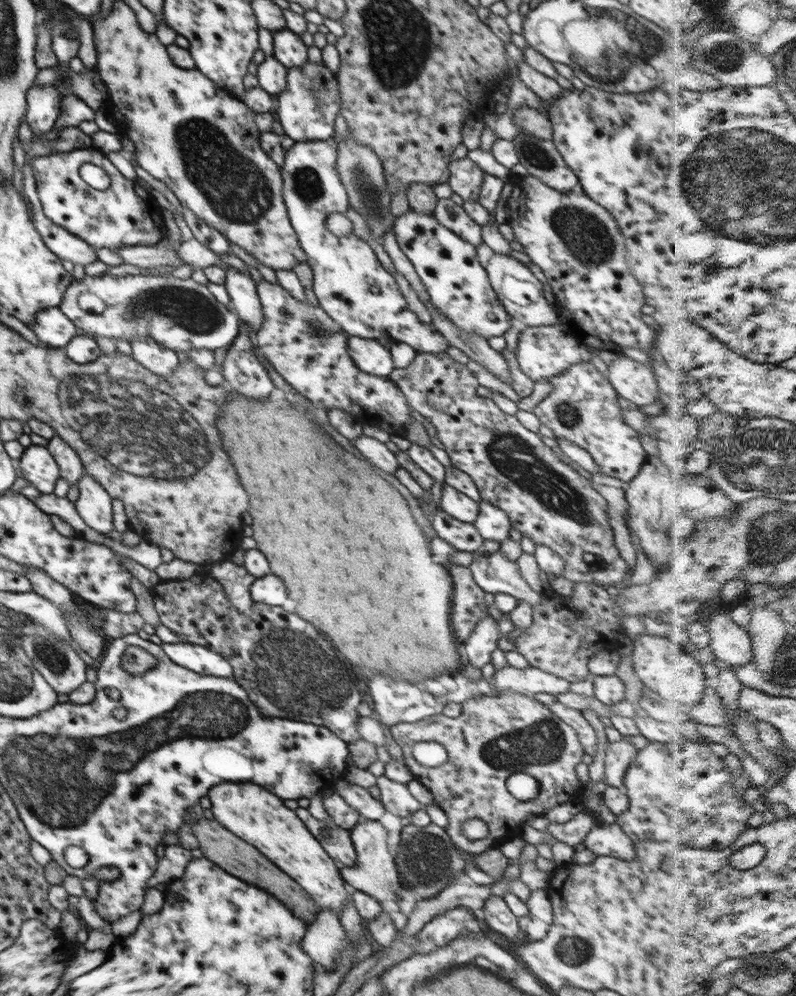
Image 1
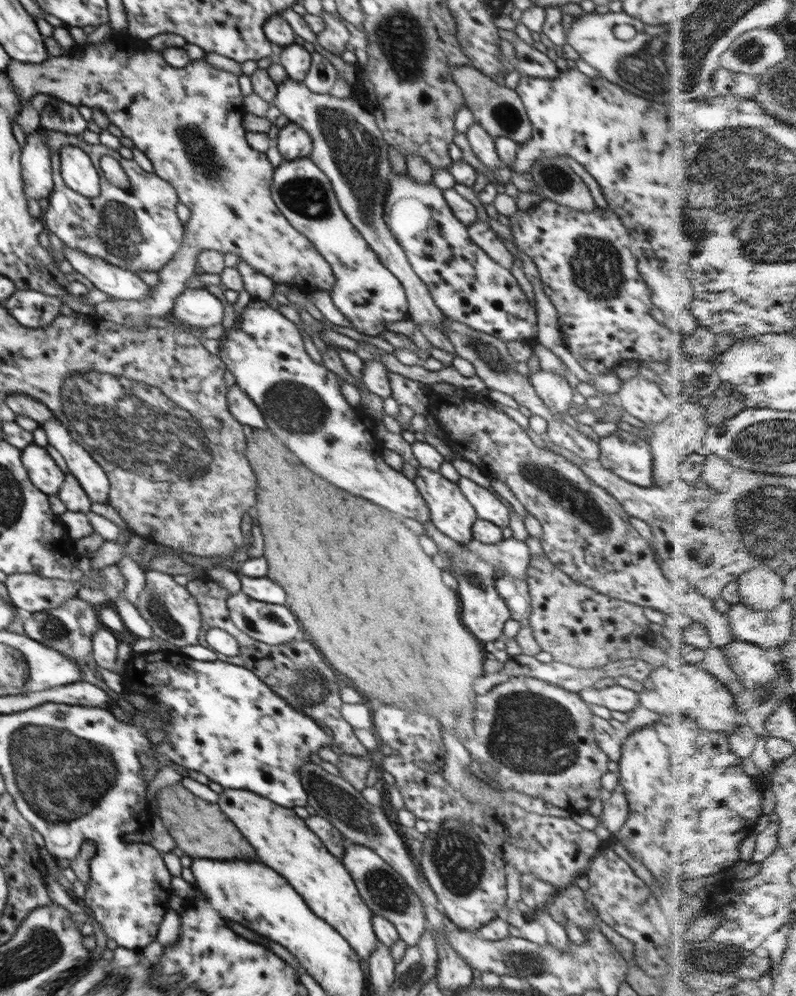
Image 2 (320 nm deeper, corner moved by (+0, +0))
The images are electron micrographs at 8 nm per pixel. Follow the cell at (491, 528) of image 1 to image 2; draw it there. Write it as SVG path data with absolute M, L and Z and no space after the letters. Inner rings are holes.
M462 476L456 484L474 507L478 519L493 522L501 529L509 526L509 510L492 491Z

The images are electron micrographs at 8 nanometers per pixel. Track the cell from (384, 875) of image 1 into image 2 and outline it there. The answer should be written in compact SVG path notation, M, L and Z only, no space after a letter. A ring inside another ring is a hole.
M347 843L343 854L342 864L354 880L362 900L366 906L378 916L389 920L398 931L400 938L407 946L416 946L422 933L428 928L427 909L419 896L398 871L395 871L377 852L367 846Z

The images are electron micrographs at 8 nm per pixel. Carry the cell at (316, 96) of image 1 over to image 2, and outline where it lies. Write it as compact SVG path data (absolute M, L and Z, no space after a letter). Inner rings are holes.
M288 122L286 126L280 129L274 146L278 147L283 161L310 157L313 150L312 139L310 139L308 132L292 122Z

